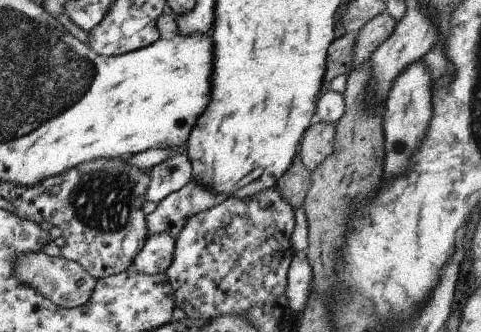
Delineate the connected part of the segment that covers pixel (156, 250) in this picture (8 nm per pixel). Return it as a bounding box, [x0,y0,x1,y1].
[133,233,173,276]

